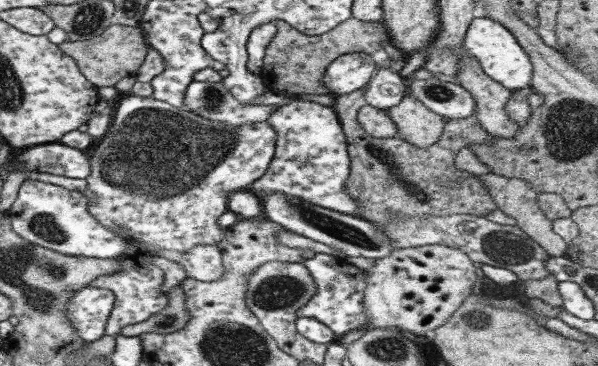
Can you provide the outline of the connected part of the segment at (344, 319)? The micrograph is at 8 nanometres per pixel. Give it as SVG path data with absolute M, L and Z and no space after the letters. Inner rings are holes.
M316 253L311 259L303 261L316 283L314 298L301 310L297 310L297 317L309 317L324 323L336 338L349 332L364 328L368 323L363 296L366 290L366 270L362 270L348 263L346 257Z

